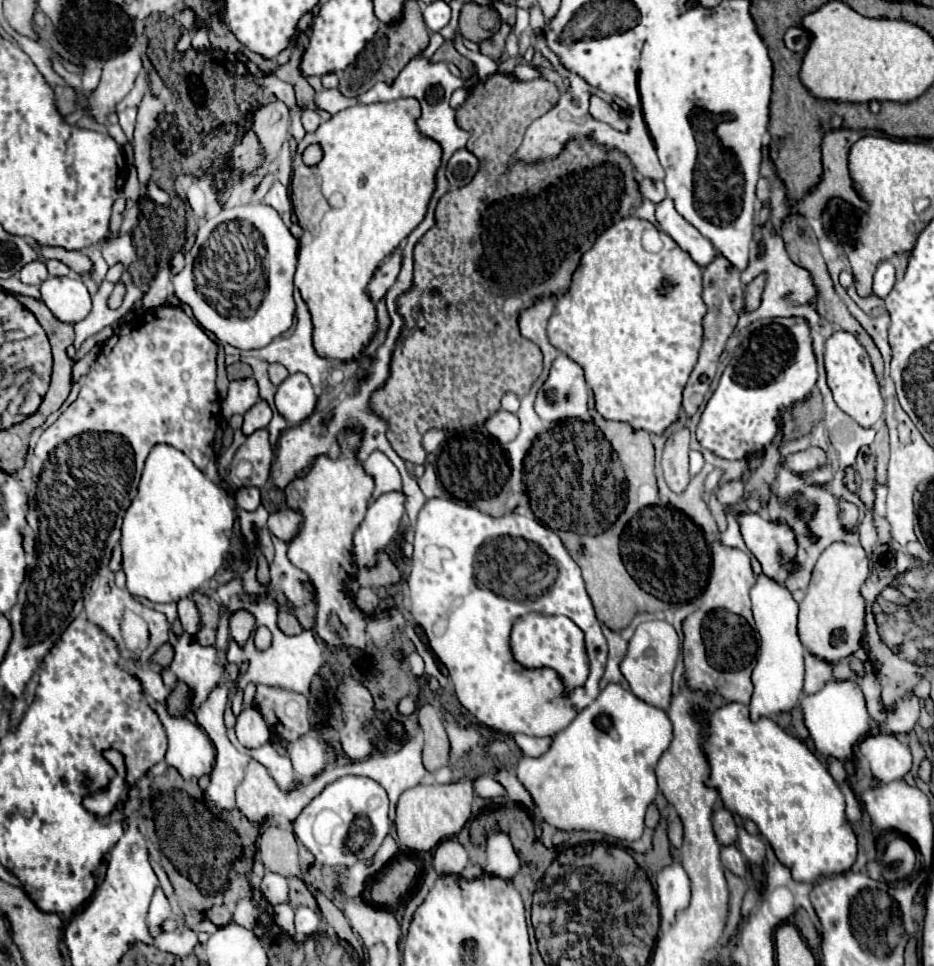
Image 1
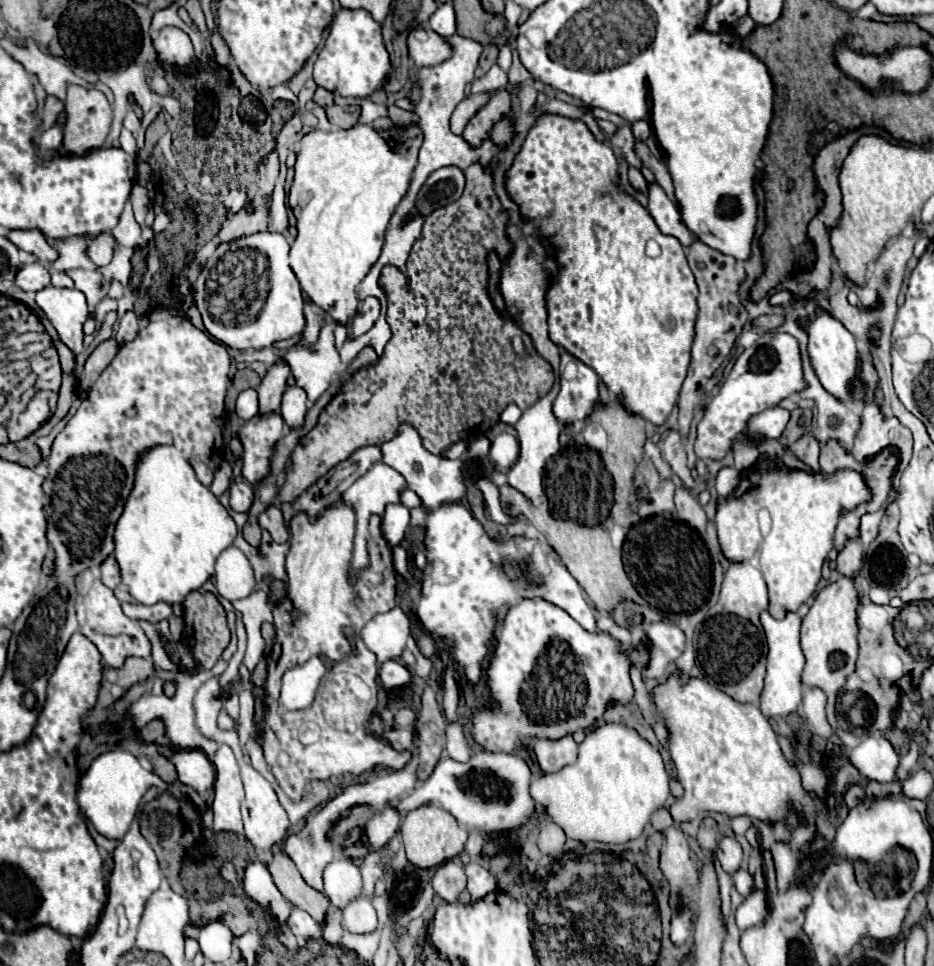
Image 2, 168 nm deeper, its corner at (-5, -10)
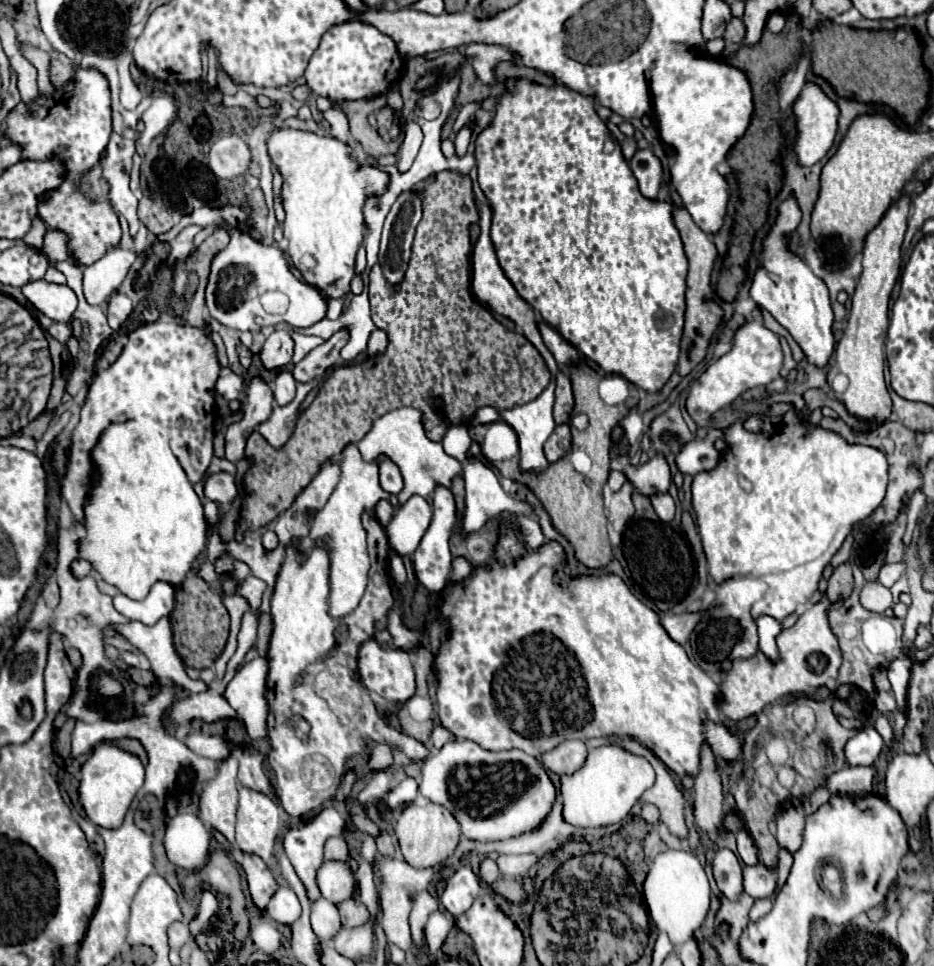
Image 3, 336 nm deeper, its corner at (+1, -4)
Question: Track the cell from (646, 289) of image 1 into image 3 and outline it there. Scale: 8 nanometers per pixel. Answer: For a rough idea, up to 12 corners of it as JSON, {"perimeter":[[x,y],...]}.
{"perimeter":[[508,78],[476,136],[518,294],[642,390],[676,370],[674,206],[596,98]]}

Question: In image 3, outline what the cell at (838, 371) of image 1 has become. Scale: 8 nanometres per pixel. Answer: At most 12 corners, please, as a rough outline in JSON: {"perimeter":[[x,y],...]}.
{"perimeter":[[780,202],[750,296],[810,364],[834,352],[826,284],[790,250],[802,212]]}

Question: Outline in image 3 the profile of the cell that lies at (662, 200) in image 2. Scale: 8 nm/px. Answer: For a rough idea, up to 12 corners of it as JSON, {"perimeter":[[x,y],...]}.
{"perimeter":[[650,148],[630,160],[646,198],[658,198],[664,170]]}

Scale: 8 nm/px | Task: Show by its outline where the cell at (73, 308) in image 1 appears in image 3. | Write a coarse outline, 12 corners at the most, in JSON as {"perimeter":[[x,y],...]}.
{"perimeter":[[28,282],[22,294],[52,318],[49,334],[62,344],[72,336],[76,294],[68,286]]}

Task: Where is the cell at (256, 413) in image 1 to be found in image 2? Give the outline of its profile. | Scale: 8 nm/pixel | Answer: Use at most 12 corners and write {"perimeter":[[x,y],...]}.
{"perimeter":[[284,362],[268,368],[258,398],[260,416],[278,412],[290,370]]}

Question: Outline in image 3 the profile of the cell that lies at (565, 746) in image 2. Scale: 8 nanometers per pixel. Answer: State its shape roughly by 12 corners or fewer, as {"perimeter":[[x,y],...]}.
{"perimeter":[[566,740],[542,756],[556,776],[584,766],[588,748],[582,740]]}

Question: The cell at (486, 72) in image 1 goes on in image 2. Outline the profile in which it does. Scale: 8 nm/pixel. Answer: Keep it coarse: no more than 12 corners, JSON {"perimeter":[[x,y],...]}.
{"perimeter":[[444,2],[430,18],[440,36],[456,34],[452,2]]}

